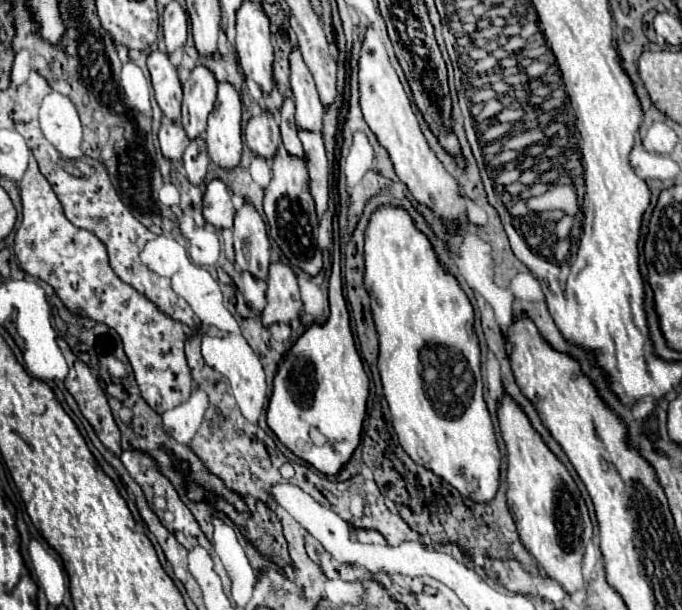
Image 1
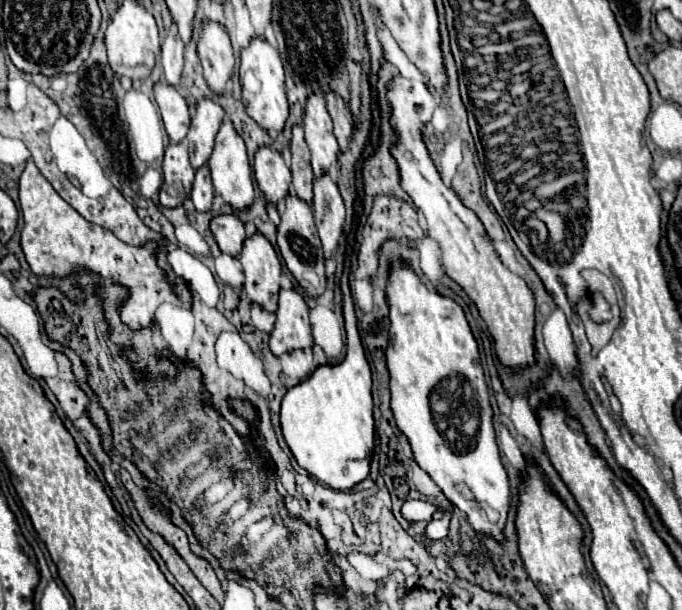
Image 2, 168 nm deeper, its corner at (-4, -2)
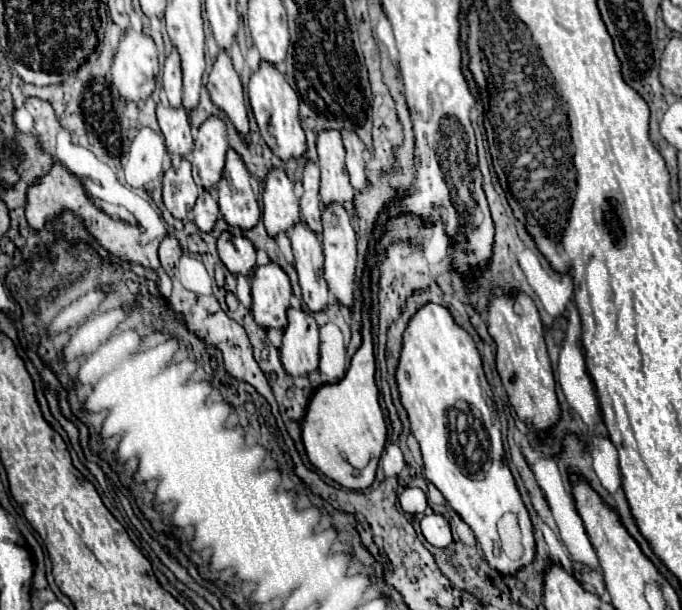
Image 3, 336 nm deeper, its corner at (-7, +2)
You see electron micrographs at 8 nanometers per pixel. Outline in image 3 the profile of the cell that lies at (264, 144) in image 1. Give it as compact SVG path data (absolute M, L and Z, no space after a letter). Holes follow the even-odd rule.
M271 170L263 192L263 224L271 238L287 232L301 220L299 200L293 192L293 182L283 170Z

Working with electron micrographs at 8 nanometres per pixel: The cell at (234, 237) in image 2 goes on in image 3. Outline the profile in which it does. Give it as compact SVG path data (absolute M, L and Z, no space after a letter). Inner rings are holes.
M223 232L217 242L217 248L221 262L233 276L253 276L255 248L245 236L233 236L231 232Z

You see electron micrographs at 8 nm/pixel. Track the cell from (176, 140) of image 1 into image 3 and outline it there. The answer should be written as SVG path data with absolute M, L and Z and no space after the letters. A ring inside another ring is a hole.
M181 160L177 170L169 168L165 172L163 202L165 202L167 210L173 214L173 218L185 220L189 216L189 212L193 210L197 194L199 194L199 190L191 178L189 160Z

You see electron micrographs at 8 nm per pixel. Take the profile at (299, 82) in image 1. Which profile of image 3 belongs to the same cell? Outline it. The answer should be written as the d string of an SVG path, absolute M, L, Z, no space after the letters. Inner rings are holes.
M325 130L317 134L319 170L321 170L321 200L325 206L341 204L347 214L353 214L355 192L349 184L345 168L345 148L337 130Z

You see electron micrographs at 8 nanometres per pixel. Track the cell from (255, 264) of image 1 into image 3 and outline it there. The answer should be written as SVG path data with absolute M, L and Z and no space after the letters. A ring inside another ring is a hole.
M273 262L255 268L251 280L251 294L253 294L251 312L255 322L265 330L275 328L283 332L287 326L287 310L291 300L291 284L287 274Z

